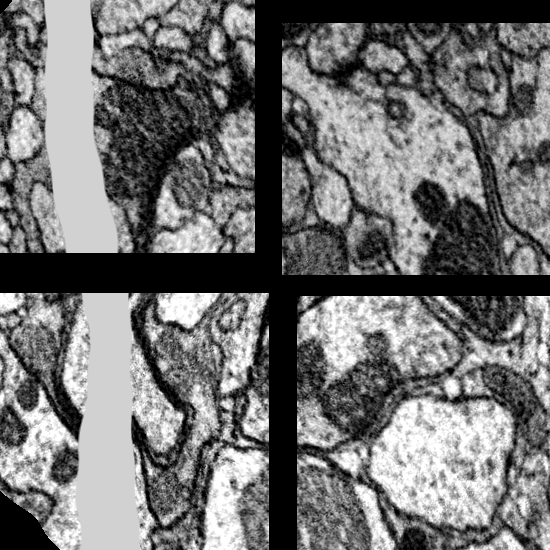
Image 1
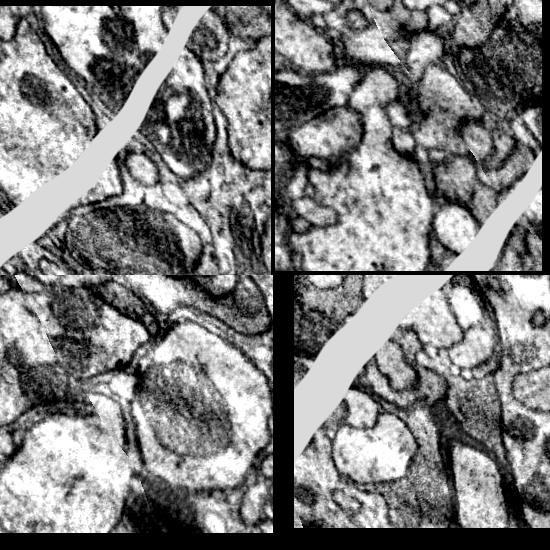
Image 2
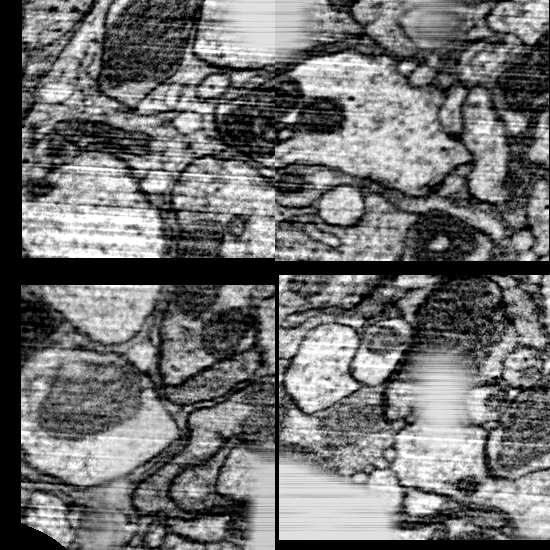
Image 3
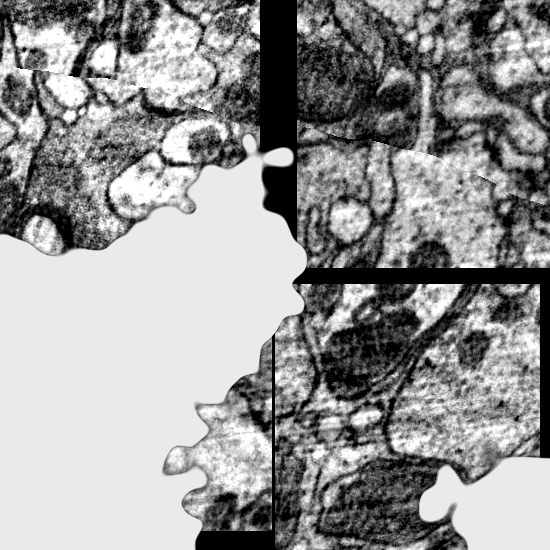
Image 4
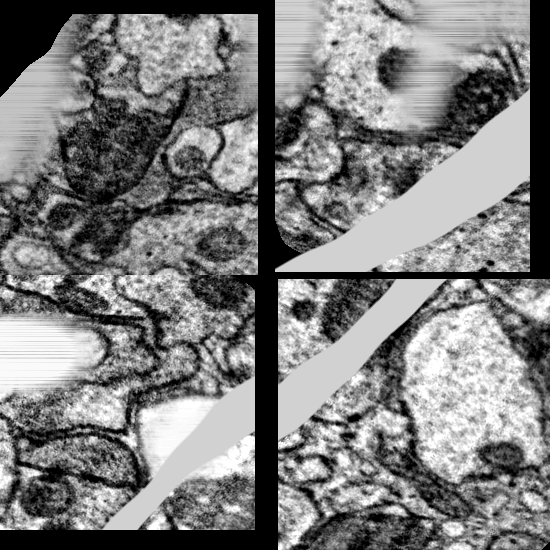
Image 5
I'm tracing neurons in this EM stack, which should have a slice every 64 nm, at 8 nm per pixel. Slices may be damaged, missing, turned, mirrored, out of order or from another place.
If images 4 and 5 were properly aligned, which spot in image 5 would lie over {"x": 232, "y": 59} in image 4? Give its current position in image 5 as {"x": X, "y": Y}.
{"x": 123, "y": 92}

